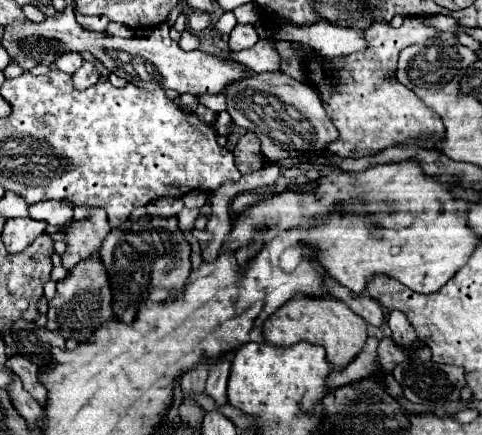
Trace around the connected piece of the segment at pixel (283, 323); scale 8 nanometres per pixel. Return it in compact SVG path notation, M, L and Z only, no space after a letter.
M296 294L290 298L282 308L278 308L262 328L262 336L268 344L296 344L300 340L320 344L326 348L326 358L334 368L348 366L354 356L362 350L368 334L366 334L366 322L356 316L348 304L342 300L336 300L332 296L308 296L308 294Z

